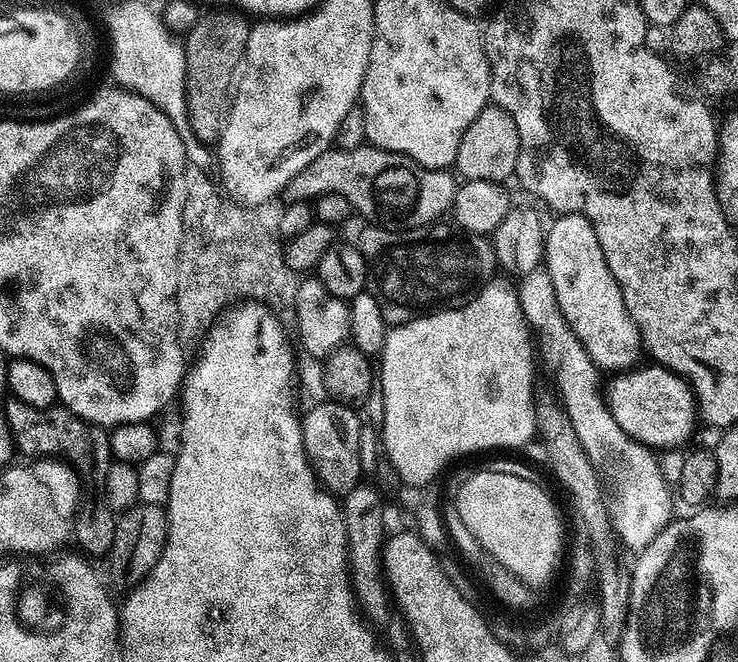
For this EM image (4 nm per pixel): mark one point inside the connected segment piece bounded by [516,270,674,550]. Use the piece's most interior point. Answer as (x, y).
(641, 503)

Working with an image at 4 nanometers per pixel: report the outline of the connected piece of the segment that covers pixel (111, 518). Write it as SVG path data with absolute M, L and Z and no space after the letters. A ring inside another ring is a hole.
M8 398L2 408L2 415L8 423L12 442L17 453L25 452L28 458L55 458L68 465L80 478L86 489L82 503L76 513L74 540L80 543L79 551L92 558L104 558L112 550L117 517L104 503L101 495L106 482L106 470L113 458L108 441L108 432L99 424L83 420L78 414L63 406L39 408L26 406L26 402Z

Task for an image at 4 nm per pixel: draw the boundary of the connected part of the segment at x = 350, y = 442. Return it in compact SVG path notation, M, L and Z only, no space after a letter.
M327 402L303 413L300 421L304 449L308 455L308 461L312 463L312 468L316 472L316 479L329 492L340 498L350 494L350 490L354 489L356 484L361 483L362 480L362 476L360 476L360 416L356 412L359 411L355 407Z

